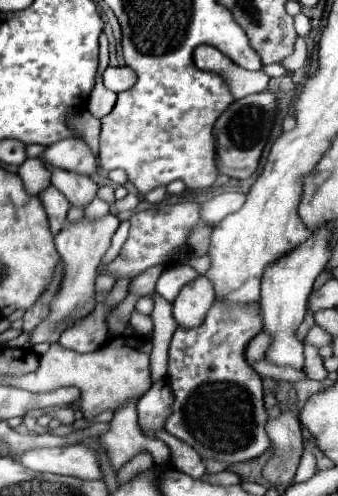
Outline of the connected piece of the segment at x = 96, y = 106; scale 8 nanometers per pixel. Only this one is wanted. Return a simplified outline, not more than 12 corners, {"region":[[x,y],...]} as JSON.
{"region":[[97,72],[95,88],[91,90],[89,112],[97,118],[107,116],[117,102],[117,94],[103,86]]}

